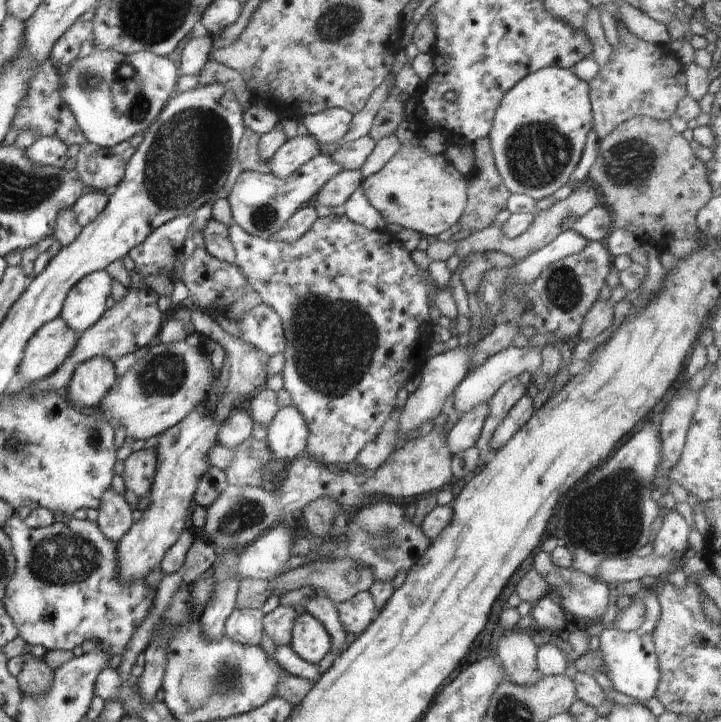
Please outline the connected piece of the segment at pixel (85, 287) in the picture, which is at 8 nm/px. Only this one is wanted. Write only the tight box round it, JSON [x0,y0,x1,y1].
[59,270,112,335]

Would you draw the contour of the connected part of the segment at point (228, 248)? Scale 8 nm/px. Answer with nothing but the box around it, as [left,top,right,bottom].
[202,218,235,264]

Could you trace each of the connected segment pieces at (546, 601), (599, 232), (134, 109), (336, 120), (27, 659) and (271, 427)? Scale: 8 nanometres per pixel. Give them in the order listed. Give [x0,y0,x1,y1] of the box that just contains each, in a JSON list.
[[530,595,572,634],[573,203,612,242],[61,48,178,147],[301,107,353,144],[17,651,54,695],[266,408,310,461]]

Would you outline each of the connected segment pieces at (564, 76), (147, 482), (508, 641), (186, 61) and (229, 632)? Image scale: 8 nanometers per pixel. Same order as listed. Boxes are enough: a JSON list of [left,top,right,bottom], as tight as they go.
[[488,67,593,201],[121,448,156,497],[497,630,542,685],[180,30,212,76],[223,608,264,645]]

